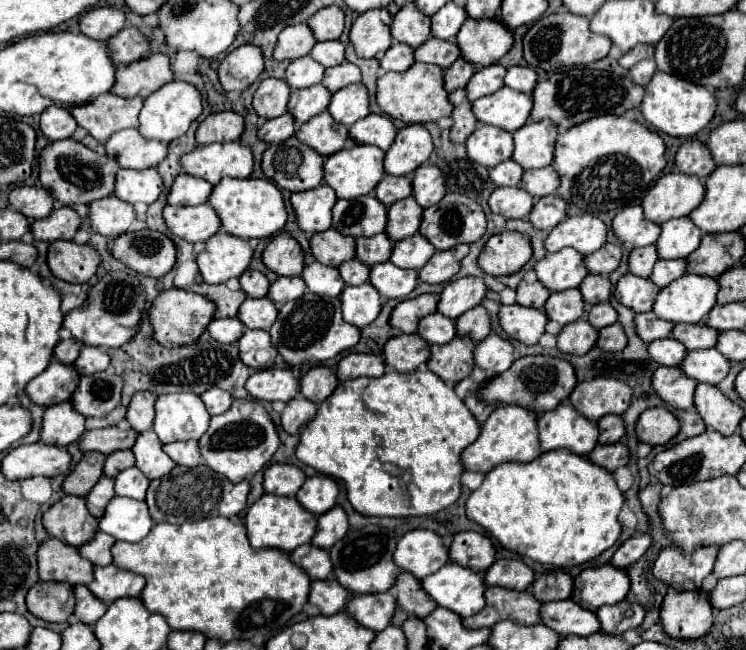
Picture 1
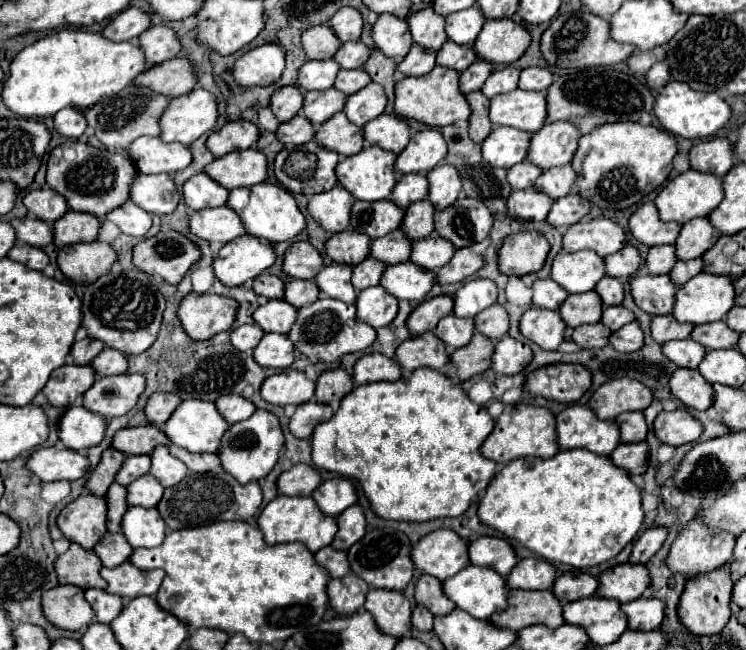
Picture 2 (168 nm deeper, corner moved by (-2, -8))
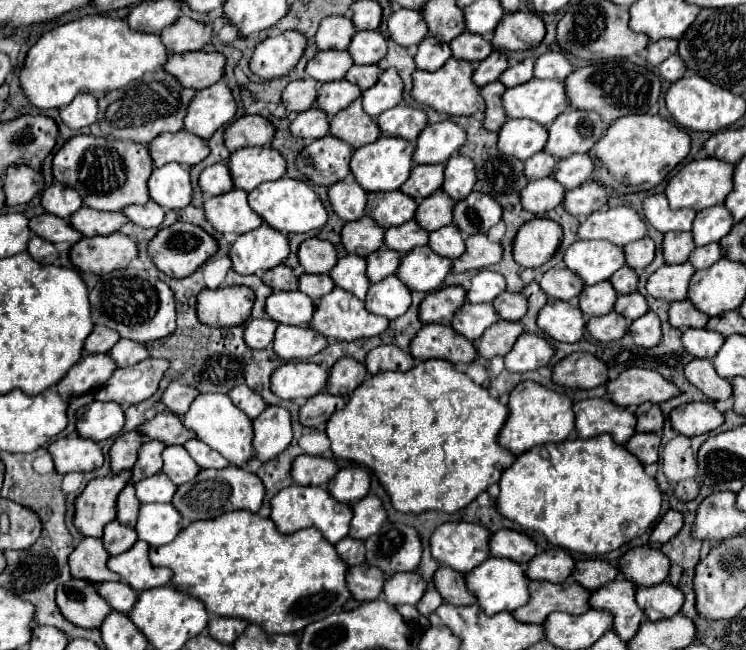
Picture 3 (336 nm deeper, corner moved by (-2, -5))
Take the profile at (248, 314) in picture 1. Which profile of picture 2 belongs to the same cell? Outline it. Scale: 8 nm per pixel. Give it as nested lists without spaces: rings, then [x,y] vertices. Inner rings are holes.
[[[268,300],[254,312],[254,322],[264,332],[280,332],[288,334],[288,328],[296,322],[298,308],[288,304],[286,300]]]

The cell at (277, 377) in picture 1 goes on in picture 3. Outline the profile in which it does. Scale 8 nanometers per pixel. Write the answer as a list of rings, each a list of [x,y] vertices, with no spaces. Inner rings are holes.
[[[290,361],[272,373],[270,389],[280,399],[308,399],[326,385],[328,371],[308,361]]]

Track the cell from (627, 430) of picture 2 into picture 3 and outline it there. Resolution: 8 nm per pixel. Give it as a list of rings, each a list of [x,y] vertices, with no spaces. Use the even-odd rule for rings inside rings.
[[[642,403],[636,407],[636,433],[656,433],[662,429],[664,415],[660,411],[660,405]]]

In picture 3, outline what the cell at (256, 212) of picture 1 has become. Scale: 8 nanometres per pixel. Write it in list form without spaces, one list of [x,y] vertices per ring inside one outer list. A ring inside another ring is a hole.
[[[280,177],[276,181],[258,185],[254,191],[248,193],[248,205],[252,207],[252,211],[260,213],[260,217],[264,219],[266,225],[272,225],[276,231],[280,231],[284,235],[306,233],[306,231],[318,229],[328,219],[328,213],[326,213],[324,205],[320,203],[320,199],[316,197],[316,193],[312,191],[312,187],[304,181],[288,179],[288,177]]]

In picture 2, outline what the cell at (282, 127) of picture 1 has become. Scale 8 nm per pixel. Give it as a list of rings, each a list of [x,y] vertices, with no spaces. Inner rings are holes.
[[[298,114],[298,116],[294,116],[292,120],[280,124],[280,128],[276,130],[278,140],[280,140],[282,144],[286,144],[286,146],[306,144],[306,142],[310,142],[310,140],[314,138],[314,134],[316,134],[316,132],[314,132],[312,122],[310,122],[306,116],[302,116],[302,114]]]

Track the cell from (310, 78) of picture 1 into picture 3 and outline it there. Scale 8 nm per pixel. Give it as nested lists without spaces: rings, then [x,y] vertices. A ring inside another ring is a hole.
[[[318,51],[314,59],[308,61],[306,73],[320,83],[328,83],[344,79],[350,67],[352,67],[352,57],[346,51]]]

